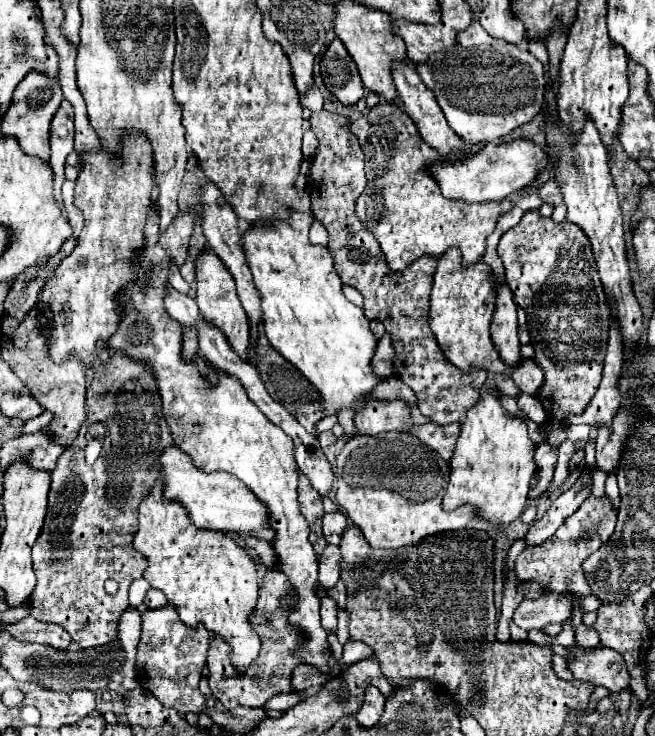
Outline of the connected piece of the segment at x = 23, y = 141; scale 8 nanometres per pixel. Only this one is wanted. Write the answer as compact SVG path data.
M30 72L28 76L24 76L24 80L16 86L14 98L10 108L6 110L4 118L2 118L2 132L6 136L16 136L20 148L26 154L34 154L42 160L48 160L50 148L48 148L48 132L50 132L50 122L52 122L52 114L58 110L60 102L64 100L60 86L48 78L46 74L40 72Z

